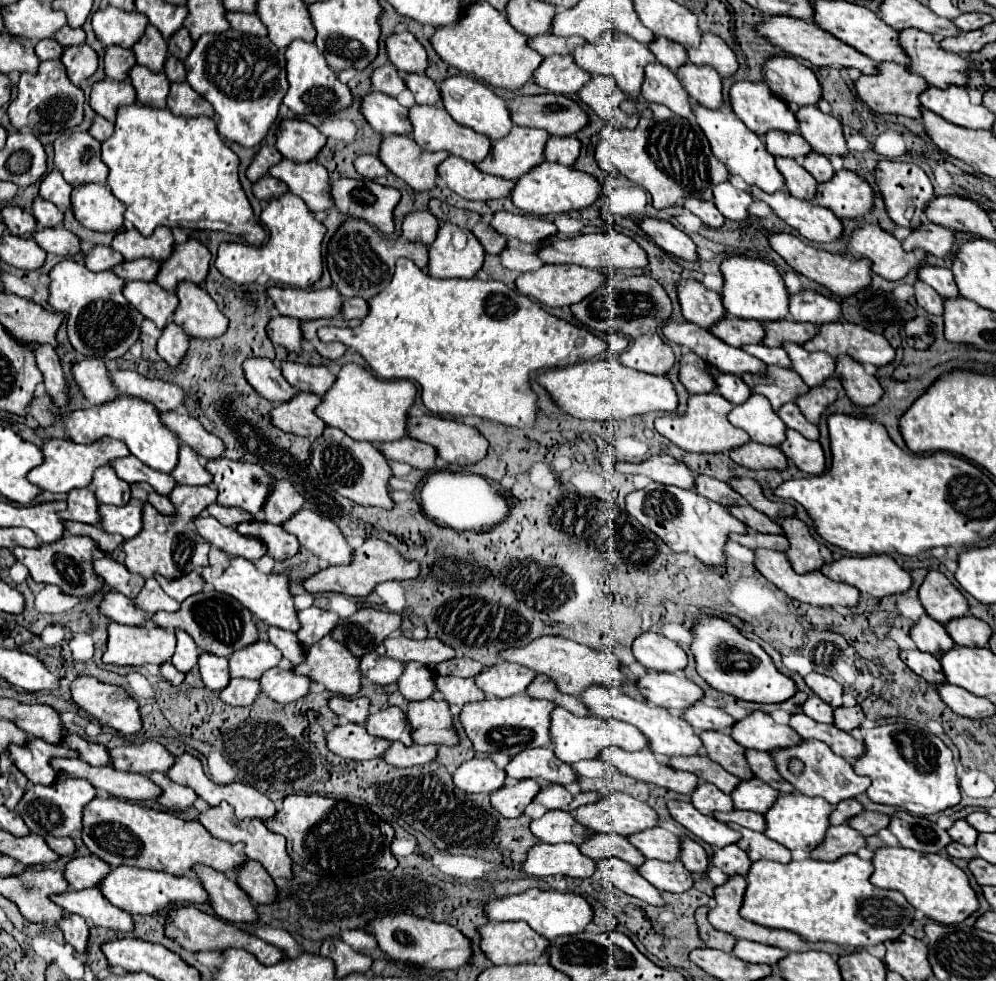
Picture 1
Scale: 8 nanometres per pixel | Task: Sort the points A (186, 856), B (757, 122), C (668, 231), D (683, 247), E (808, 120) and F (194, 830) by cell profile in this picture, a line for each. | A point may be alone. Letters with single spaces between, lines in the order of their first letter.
A F
B
C D
E

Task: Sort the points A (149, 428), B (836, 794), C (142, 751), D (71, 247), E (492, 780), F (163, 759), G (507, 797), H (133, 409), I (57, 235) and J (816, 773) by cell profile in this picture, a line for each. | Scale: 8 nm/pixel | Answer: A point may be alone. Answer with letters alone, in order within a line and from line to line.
A H
B J
C F
D I
E
G

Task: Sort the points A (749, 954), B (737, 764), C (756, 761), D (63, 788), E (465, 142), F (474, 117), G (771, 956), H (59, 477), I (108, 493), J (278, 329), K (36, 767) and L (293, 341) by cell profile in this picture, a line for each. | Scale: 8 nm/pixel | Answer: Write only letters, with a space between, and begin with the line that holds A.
A G
B
C
D
E
F
H
I
J L
K

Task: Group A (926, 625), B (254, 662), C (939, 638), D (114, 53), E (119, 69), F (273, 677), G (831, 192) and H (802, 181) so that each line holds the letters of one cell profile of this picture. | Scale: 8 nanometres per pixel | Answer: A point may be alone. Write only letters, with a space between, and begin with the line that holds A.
A C
B
D E
F
G
H

